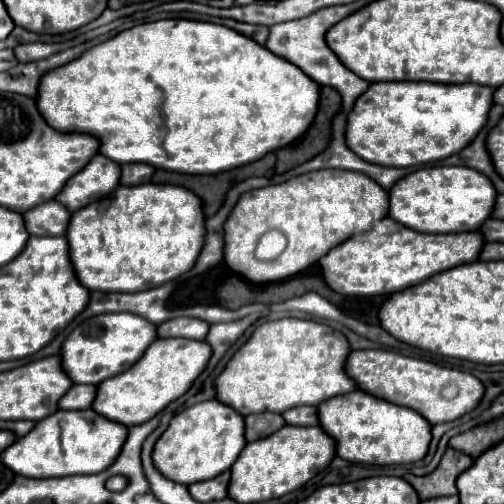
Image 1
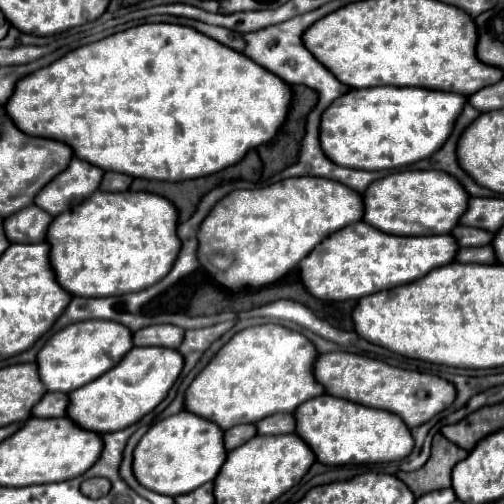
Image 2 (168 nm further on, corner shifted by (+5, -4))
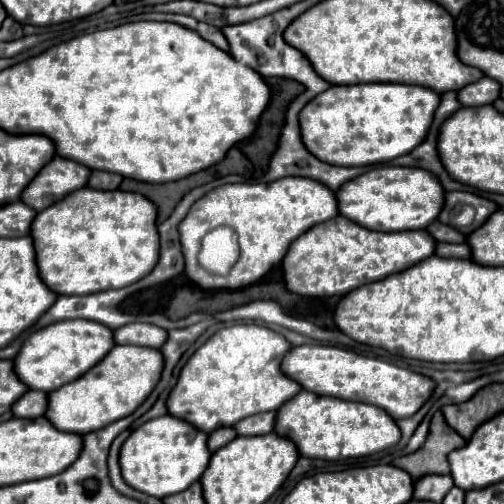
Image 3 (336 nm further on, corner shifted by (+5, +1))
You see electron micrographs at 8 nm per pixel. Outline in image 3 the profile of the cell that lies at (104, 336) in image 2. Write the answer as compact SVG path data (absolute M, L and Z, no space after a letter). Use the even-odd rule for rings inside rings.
M61 320L33 332L17 354L17 374L31 390L57 390L91 370L115 346L113 330L93 320Z

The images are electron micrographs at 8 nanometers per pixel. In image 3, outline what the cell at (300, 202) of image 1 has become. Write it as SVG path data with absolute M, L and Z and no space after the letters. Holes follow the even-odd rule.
M289 176L289 178L281 178L269 183L247 182L219 186L209 194L205 194L205 198L197 200L179 226L183 254L185 254L185 274L201 288L207 288L207 290L211 288L237 290L237 288L255 284L273 266L281 264L289 246L301 234L305 234L315 224L327 222L335 216L339 216L335 192L313 178ZM219 226L229 226L239 234L241 258L233 266L229 276L207 278L207 270L199 266L197 254L201 248L201 238Z

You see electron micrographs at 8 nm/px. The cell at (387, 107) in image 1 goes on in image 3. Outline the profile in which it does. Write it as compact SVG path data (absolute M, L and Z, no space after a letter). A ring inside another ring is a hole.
M411 84L331 86L301 110L301 136L307 150L327 164L371 166L415 150L433 124L441 94Z

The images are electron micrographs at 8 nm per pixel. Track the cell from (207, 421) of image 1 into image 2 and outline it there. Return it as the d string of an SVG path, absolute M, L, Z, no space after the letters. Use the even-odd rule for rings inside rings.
M181 411L177 415L171 415L159 423L155 423L137 443L135 451L133 451L133 475L135 479L149 491L157 491L159 495L169 495L169 497L177 497L177 495L185 495L189 491L195 491L197 487L201 487L207 481L213 481L215 475L219 473L221 465L225 463L227 451L223 447L223 431L215 425L205 421L203 417L197 417L189 411Z

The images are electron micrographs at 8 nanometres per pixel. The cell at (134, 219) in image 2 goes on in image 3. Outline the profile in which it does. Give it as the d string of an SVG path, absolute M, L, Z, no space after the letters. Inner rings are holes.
M89 186L81 188L69 194L69 198L63 198L61 202L39 212L33 220L31 236L37 252L39 276L55 294L93 294L129 286L145 278L159 258L157 206L137 192L95 190Z

